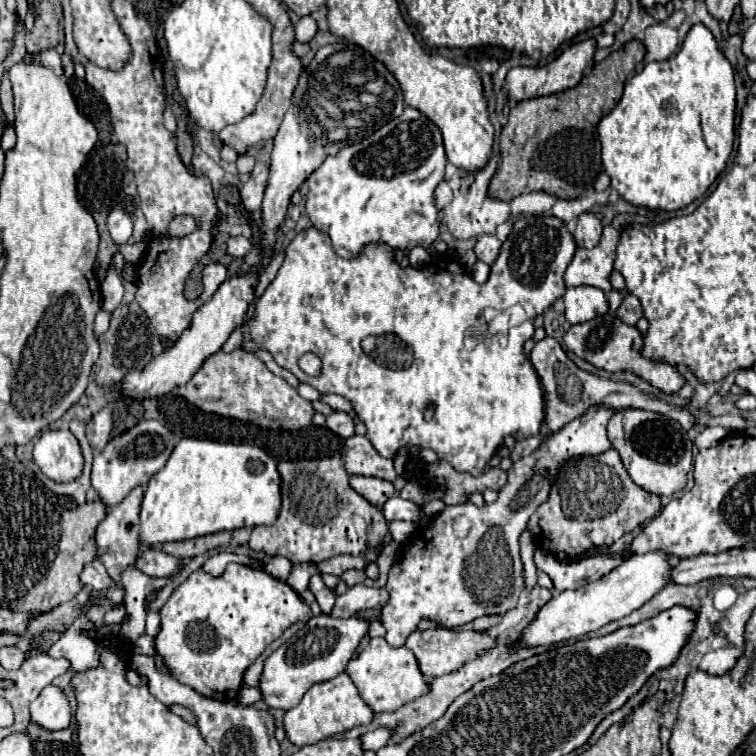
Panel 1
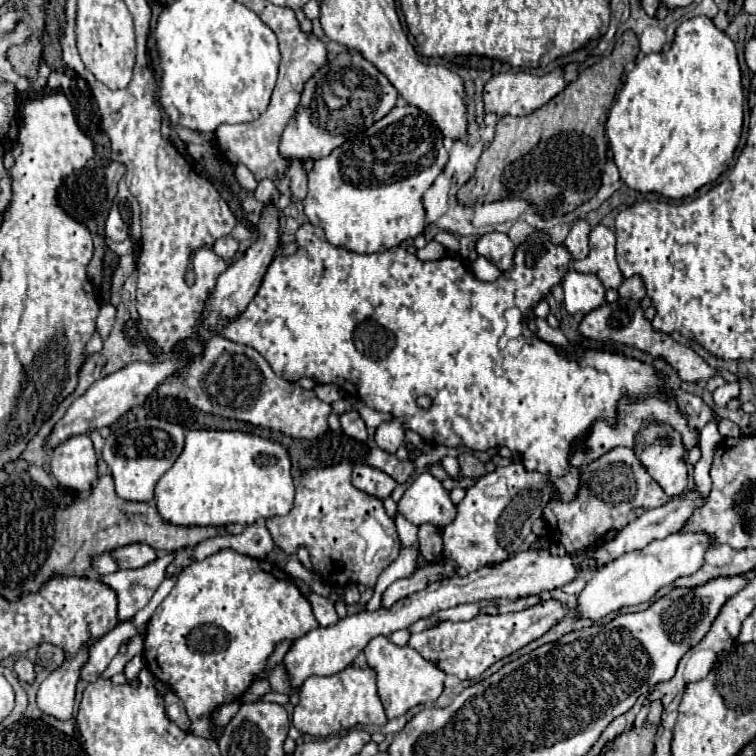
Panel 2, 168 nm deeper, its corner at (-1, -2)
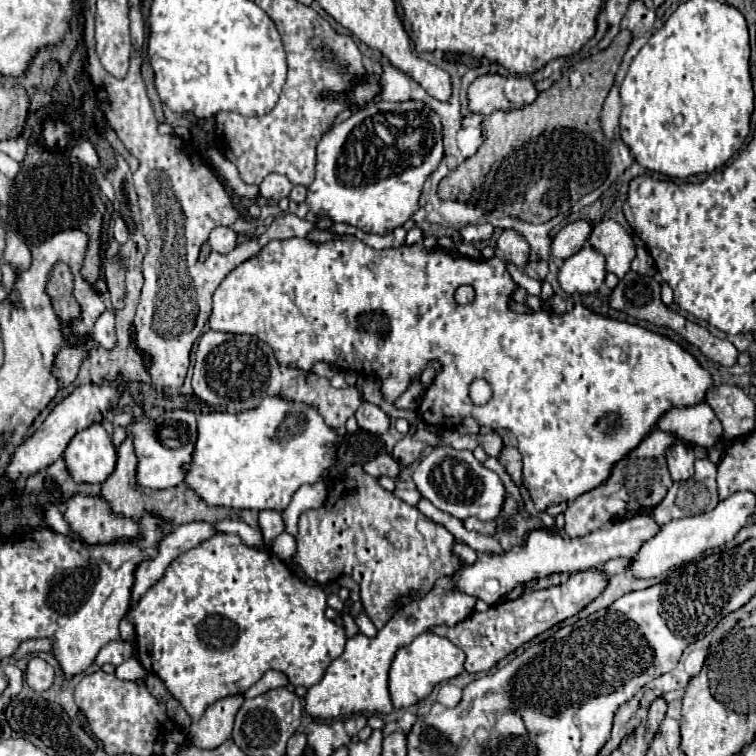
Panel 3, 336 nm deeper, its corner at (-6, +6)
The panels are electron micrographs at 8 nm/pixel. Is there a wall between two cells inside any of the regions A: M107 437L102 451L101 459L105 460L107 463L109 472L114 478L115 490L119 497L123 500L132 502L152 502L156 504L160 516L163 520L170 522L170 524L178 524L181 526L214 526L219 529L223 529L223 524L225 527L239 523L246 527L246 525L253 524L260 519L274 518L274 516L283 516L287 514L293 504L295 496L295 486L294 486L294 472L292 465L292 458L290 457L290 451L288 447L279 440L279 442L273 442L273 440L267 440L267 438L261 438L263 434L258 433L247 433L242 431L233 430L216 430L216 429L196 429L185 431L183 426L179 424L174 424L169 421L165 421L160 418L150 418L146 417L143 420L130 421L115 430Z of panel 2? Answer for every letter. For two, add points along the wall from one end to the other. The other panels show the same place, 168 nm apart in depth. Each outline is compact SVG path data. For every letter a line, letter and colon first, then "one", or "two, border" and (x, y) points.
A: two, border (185, 431), (182, 450), (175, 461), (156, 481), (154, 500)

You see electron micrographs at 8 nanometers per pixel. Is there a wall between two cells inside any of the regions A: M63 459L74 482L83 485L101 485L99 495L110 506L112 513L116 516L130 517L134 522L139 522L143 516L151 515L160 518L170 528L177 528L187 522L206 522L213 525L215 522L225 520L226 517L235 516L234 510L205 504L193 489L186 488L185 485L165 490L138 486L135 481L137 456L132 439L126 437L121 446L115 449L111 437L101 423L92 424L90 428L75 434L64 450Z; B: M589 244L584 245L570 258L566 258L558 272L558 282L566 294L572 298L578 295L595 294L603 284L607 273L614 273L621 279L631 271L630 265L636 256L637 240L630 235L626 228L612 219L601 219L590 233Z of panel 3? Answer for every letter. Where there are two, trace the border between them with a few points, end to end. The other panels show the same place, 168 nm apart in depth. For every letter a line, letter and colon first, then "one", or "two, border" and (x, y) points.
A: two, border (117, 449), (115, 466), (101, 485)
B: two, border (588, 244), (603, 257), (606, 273)

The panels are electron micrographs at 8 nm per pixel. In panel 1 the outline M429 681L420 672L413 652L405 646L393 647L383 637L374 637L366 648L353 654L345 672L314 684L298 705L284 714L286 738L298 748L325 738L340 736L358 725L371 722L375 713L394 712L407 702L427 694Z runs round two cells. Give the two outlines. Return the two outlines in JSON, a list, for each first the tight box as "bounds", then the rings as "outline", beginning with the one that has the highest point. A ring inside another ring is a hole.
[{"bounds":[345,637,429,713],"outline":[[[374,637],[366,648],[353,654],[345,668],[360,697],[375,713],[394,712],[407,702],[427,694],[429,681],[420,672],[413,652],[405,646],[393,647],[383,637]]]},{"bounds":[283,672,375,748],"outline":[[[345,672],[327,682],[314,684],[306,691],[299,704],[285,713],[283,729],[286,738],[298,748],[310,746],[325,738],[340,736],[355,726],[370,723],[375,716],[375,712],[362,700],[354,682]]]}]

